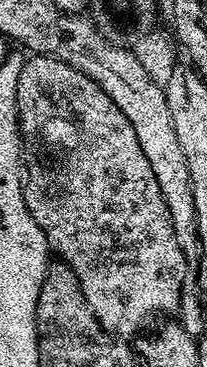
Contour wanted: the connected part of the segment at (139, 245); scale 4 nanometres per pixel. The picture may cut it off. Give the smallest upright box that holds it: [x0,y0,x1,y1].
[16,55,190,337]

